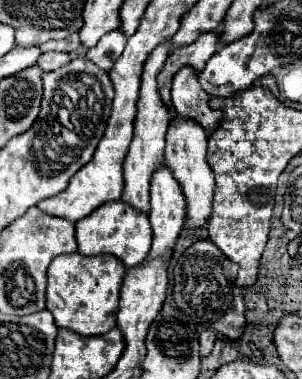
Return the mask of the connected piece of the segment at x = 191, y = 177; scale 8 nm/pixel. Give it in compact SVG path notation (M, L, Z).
M175 117L169 123L165 161L185 193L185 199L187 199L187 223L185 223L185 227L189 227L189 229L203 227L211 215L215 179L213 179L213 169L207 163L207 143L209 143L209 135L205 133L205 127L197 125L197 121L189 121L187 117Z

